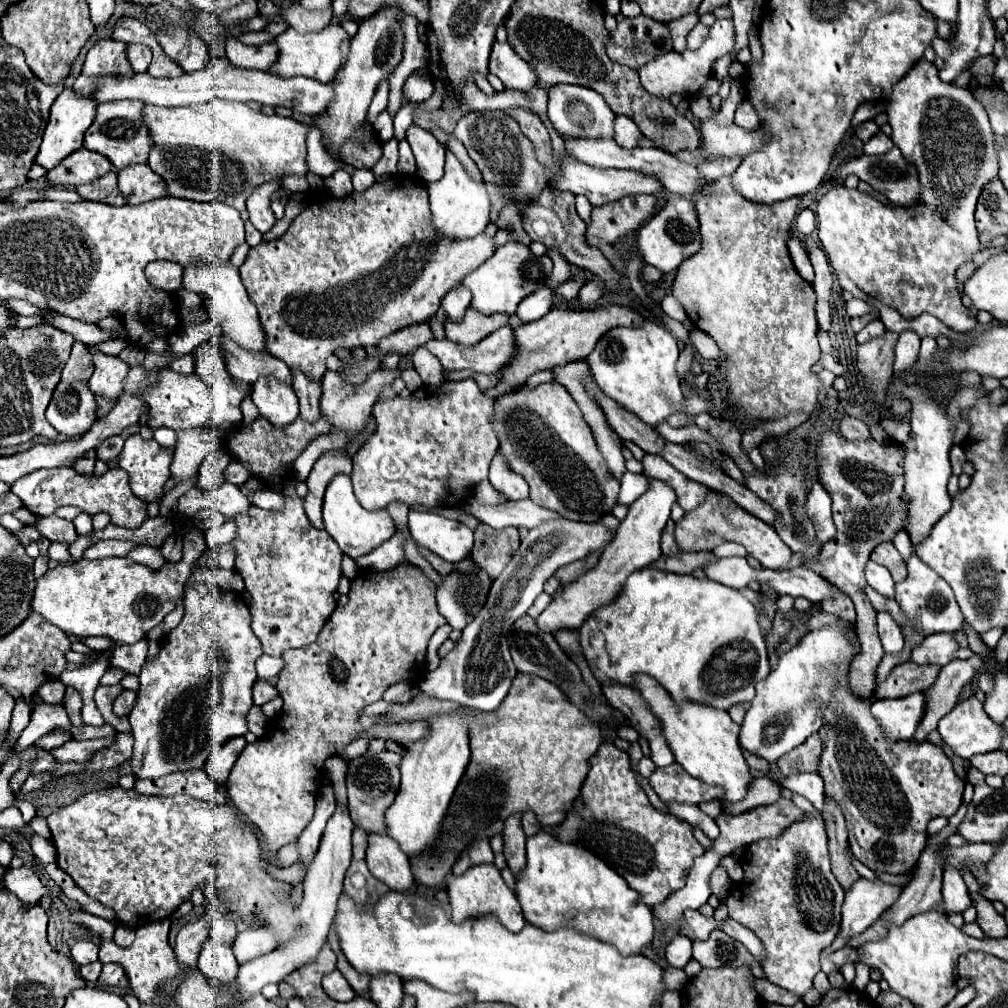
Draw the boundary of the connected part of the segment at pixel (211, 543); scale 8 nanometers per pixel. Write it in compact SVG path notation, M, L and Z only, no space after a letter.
M227 520L216 531L205 531L207 547L211 550L219 548L221 545L231 542L237 535L237 526L234 520Z

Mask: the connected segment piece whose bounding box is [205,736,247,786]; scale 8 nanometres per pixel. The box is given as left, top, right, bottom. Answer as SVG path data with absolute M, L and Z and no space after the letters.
M235 736L235 738L231 738L229 742L225 742L217 752L213 752L211 756L209 756L209 760L205 762L205 772L219 784L219 786L223 786L225 784L225 780L227 780L227 776L229 776L229 770L231 770L231 766L235 764L235 760L237 760L237 756L239 756L239 752L243 750L243 746L245 746L247 742L245 742L245 738L241 736Z

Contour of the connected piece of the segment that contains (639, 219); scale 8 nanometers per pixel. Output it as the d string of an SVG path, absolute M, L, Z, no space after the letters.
M655 194L625 196L623 200L593 208L591 226L587 228L587 240L593 246L597 246L597 240L607 240L609 244L615 244L629 232L639 230L655 212Z

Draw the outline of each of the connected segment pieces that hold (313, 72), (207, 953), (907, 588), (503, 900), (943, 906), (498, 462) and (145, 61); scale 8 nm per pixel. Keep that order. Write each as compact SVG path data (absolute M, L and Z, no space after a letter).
M329 24L321 32L311 32L311 34L297 34L293 28L287 28L283 34L275 38L279 46L279 58L271 68L271 74L281 78L305 76L305 78L313 78L323 84L329 84L341 66L341 44L347 38L349 34L339 24Z
M205 940L199 952L199 970L219 986L229 986L237 978L237 960L231 952L231 946L225 946L217 940Z
M911 556L907 560L907 578L897 584L897 596L895 600L905 610L907 620L911 622L913 630L925 630L929 634L933 632L957 632L963 628L963 614L957 606L957 600L953 596L951 586L933 572L925 562L921 562L919 556Z
M479 864L469 868L463 876L447 876L447 892L451 898L451 920L455 924L461 924L469 918L481 918L481 916L495 916L507 930L521 932L527 924L523 910L517 902L517 896L505 886L499 870L493 864Z
M947 868L943 874L943 902L935 908L941 914L963 914L971 906L971 898L967 886L959 872Z
M497 452L497 456L491 462L491 470L489 470L489 482L491 486L503 494L507 500L523 500L529 496L529 486L523 480L523 476L511 472L507 468L507 462L503 460L503 456Z
M129 44L127 46L127 60L135 72L145 72L151 64L151 50L143 44Z

